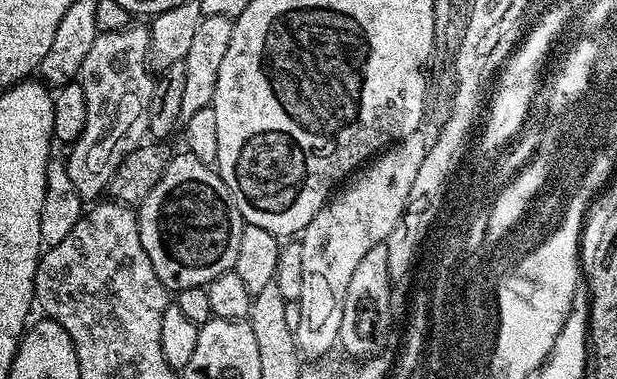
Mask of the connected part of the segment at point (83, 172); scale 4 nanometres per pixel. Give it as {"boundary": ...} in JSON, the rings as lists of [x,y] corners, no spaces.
{"boundary":[[[130,23],[124,29],[113,29],[109,33],[98,32],[95,43],[91,43],[91,51],[87,51],[87,59],[83,59],[79,80],[87,99],[87,123],[83,127],[83,135],[72,142],[70,149],[73,150],[65,161],[67,175],[71,175],[71,184],[75,186],[75,191],[79,191],[82,202],[96,202],[108,190],[111,175],[115,175],[115,167],[119,167],[128,153],[135,151],[146,140],[149,132],[149,104],[155,84],[147,60],[148,52],[148,28],[144,24]]]}

